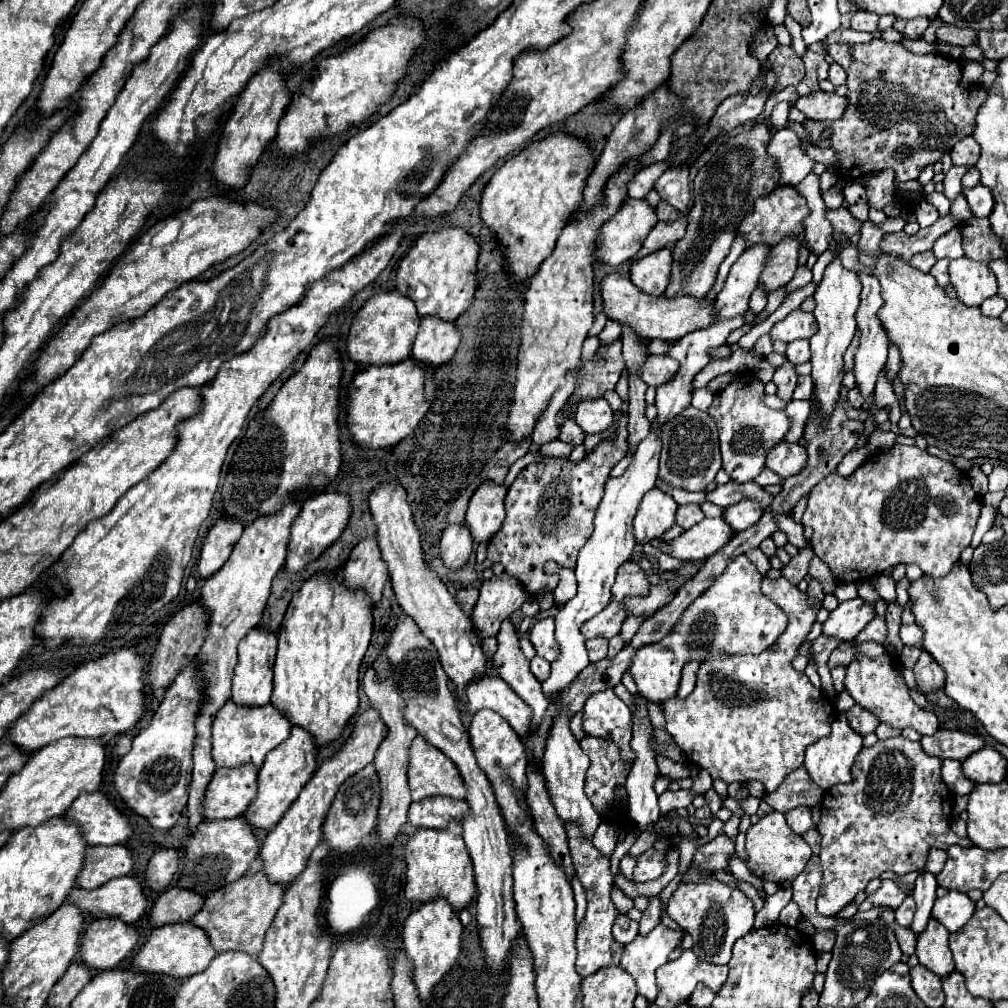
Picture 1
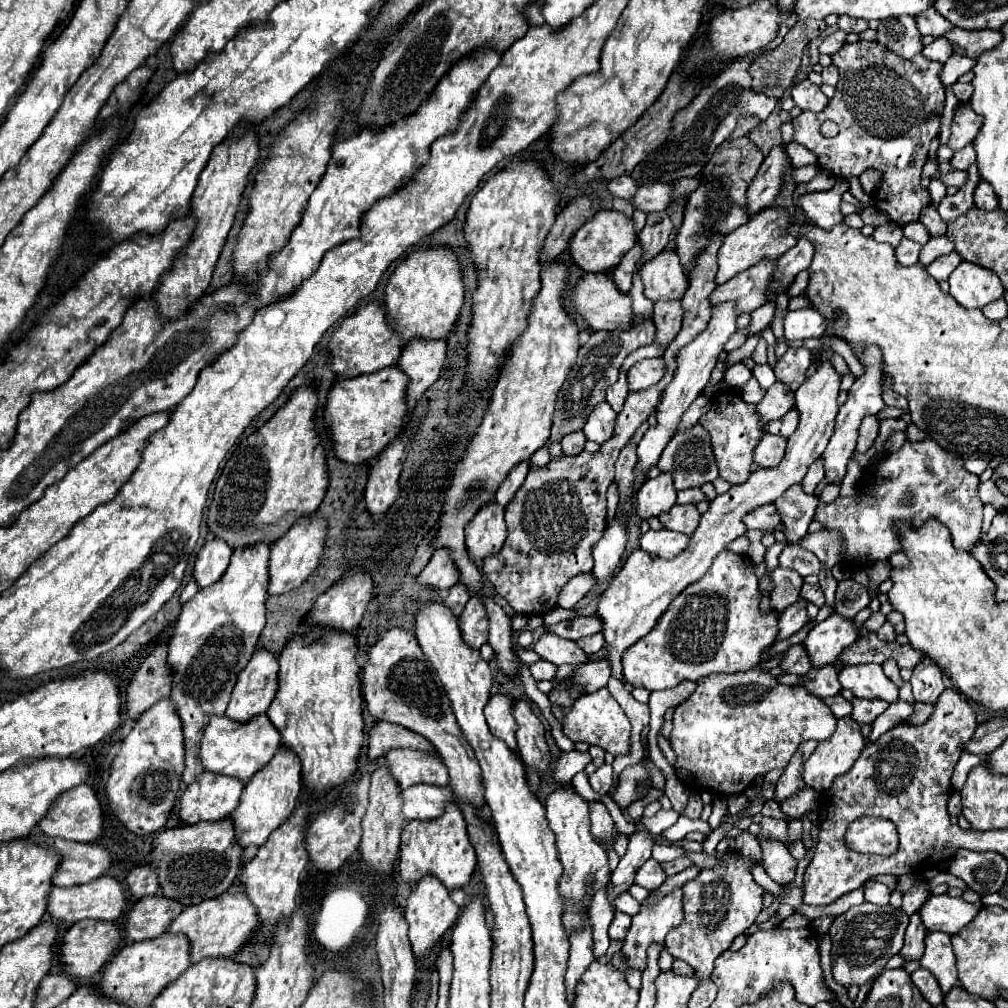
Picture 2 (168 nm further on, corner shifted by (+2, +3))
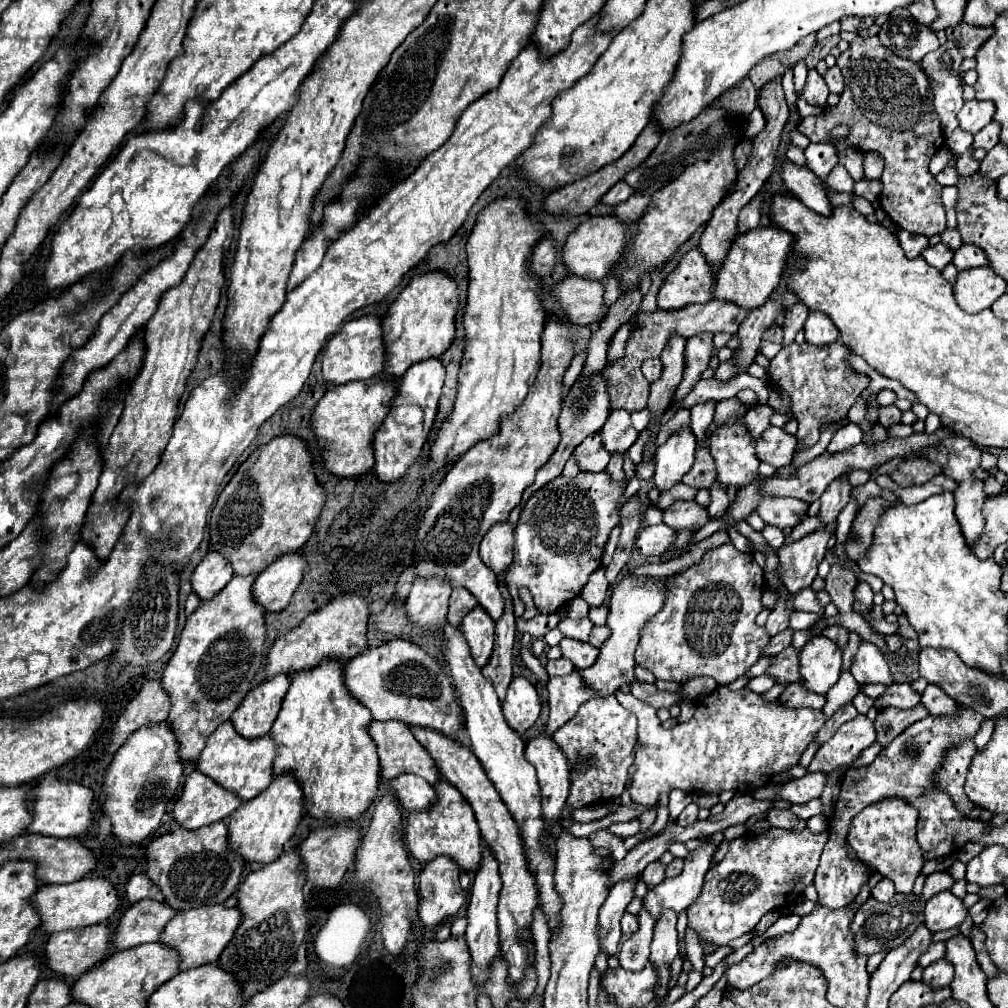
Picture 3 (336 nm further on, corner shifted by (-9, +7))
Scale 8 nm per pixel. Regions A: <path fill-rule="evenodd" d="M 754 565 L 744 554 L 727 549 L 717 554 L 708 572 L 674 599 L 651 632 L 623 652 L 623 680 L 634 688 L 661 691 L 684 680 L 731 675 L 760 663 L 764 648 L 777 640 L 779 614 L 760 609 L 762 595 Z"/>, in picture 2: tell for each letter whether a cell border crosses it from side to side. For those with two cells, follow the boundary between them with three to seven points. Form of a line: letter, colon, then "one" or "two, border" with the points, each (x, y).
A: one

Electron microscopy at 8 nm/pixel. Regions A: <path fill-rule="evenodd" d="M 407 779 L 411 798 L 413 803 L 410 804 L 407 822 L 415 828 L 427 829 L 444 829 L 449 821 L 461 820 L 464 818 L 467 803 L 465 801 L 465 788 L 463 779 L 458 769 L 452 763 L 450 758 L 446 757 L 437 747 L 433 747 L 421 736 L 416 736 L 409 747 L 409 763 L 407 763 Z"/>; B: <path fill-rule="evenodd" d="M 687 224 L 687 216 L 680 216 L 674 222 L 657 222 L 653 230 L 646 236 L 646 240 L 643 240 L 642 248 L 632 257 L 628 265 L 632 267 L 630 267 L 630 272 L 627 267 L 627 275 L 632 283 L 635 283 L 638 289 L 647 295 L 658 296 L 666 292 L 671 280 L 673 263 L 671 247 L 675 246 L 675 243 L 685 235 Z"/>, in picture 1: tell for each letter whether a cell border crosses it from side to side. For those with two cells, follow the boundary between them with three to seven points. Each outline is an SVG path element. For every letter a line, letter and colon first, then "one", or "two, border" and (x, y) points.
A: two, border (464, 800), (452, 796), (434, 795), (413, 802)
B: two, border (670, 248), (661, 248), (637, 261), (630, 262)

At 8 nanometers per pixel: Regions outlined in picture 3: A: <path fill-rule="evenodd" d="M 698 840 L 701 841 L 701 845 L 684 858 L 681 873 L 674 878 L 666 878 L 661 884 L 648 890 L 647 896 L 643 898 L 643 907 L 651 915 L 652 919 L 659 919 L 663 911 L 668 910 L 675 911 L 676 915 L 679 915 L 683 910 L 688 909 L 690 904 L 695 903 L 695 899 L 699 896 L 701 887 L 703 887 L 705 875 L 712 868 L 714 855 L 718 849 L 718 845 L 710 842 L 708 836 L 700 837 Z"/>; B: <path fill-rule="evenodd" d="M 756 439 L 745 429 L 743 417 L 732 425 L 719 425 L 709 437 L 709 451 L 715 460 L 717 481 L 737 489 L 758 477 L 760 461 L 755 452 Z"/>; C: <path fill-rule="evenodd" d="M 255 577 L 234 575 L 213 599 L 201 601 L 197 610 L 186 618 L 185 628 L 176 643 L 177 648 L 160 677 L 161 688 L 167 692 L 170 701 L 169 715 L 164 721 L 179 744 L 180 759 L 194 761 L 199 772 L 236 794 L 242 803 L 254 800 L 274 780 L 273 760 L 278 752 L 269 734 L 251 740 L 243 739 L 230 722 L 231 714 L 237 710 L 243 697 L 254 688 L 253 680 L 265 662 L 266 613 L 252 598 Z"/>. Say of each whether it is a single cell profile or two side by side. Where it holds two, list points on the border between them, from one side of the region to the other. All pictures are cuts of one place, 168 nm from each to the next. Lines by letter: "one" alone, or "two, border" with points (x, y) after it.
A: one
B: one
C: two, border (229, 721), (224, 721), (208, 737), (197, 759), (194, 761)

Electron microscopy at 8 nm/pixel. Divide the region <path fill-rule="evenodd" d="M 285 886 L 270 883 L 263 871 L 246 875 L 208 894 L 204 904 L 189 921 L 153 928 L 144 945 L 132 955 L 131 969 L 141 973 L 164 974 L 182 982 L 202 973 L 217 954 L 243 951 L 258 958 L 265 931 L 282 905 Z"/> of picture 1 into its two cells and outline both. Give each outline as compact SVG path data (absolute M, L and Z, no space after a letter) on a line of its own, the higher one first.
M263 871L255 875L244 874L234 884L229 883L205 896L204 904L189 920L195 927L206 932L207 939L217 954L243 951L258 958L262 951L265 931L272 925L272 920L282 905L285 891L285 886L270 883Z
M190 920L153 928L144 941L144 945L132 955L131 969L141 973L168 975L179 982L202 973L217 955L206 932L195 927Z

